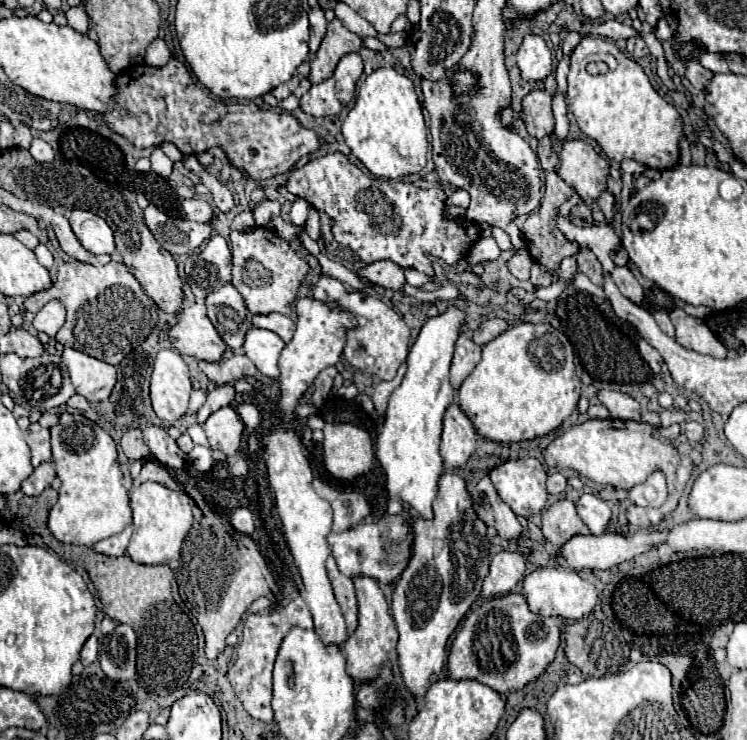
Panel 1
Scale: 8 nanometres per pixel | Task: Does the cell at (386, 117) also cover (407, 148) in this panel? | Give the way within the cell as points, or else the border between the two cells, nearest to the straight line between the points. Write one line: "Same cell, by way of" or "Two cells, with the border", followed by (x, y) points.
Same cell, by way of (398, 132)

